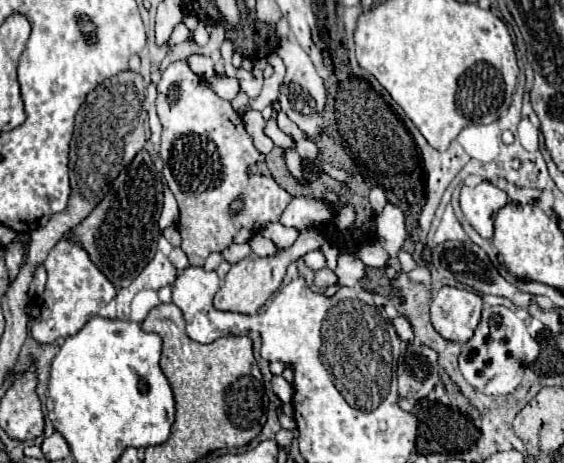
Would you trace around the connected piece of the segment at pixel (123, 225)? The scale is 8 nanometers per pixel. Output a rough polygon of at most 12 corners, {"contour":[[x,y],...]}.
{"contour":[[147,150],[67,236],[127,288],[153,258],[163,184]]}

